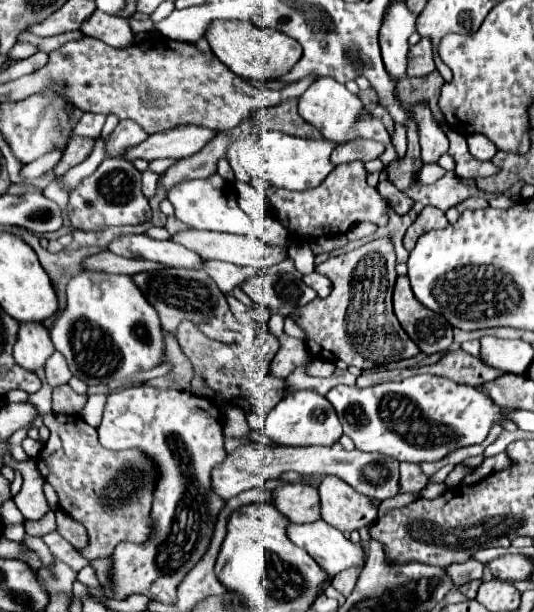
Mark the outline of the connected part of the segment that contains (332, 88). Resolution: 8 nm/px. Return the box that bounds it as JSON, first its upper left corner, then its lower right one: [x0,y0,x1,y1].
[299,77,399,165]

